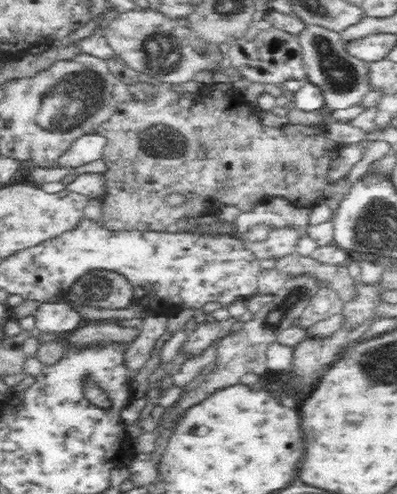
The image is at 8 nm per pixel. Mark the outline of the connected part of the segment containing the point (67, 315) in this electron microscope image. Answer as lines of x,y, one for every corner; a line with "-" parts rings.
64,300
40,303
35,312
35,332
66,335
81,324
81,315

